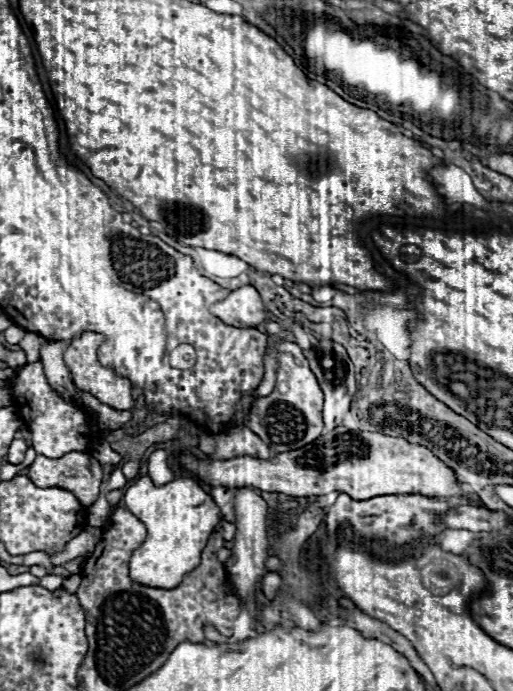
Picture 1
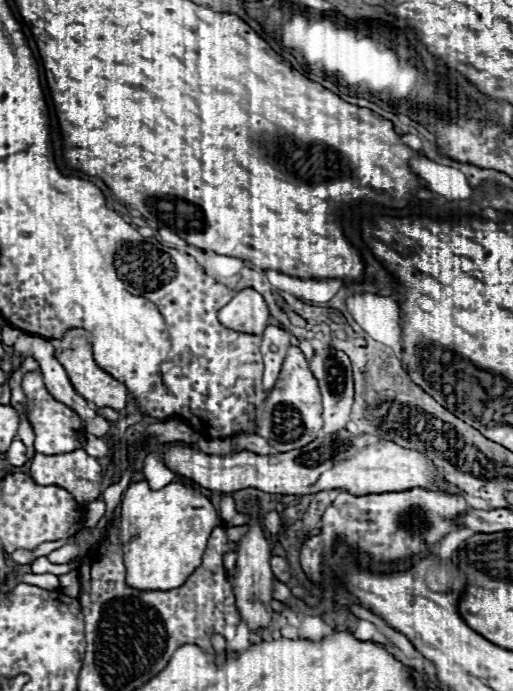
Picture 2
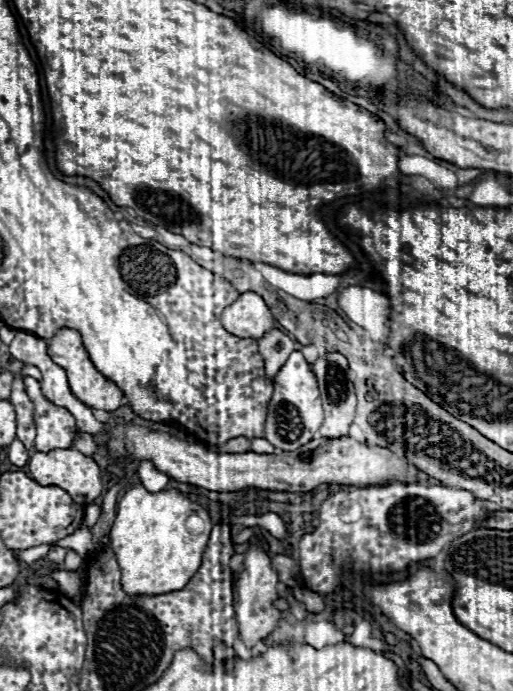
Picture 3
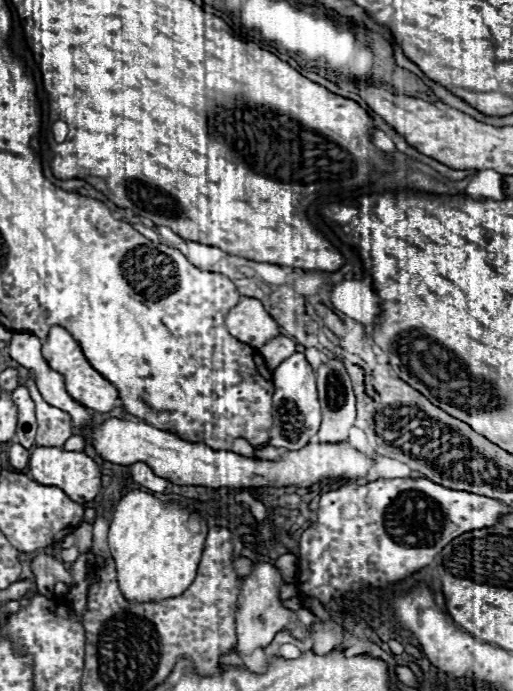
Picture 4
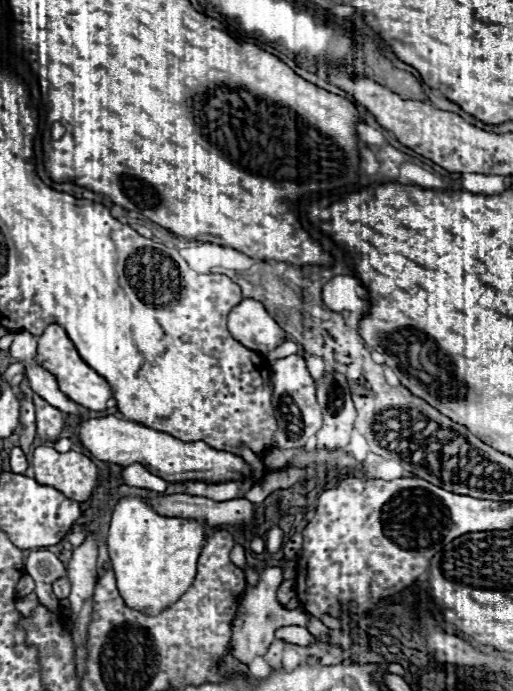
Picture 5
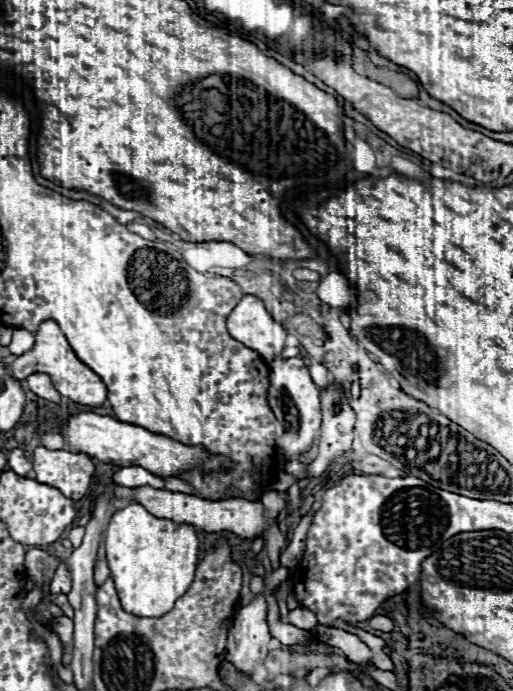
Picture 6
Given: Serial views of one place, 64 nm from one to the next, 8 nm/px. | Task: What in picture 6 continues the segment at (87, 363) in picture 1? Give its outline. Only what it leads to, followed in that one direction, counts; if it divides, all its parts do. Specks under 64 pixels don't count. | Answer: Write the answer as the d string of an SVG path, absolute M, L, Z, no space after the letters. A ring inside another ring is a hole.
M52 320L42 322L42 326L36 332L36 344L34 344L34 348L30 352L18 356L8 366L8 370L10 370L10 374L12 374L14 380L24 380L32 372L46 372L46 374L50 374L56 390L62 396L66 396L66 398L70 398L70 400L74 400L78 404L84 404L84 406L102 406L106 402L108 390L106 390L104 382L100 380L100 376L96 372L92 372L84 362L78 360L78 356L74 354L72 346L66 340L66 336L62 334L60 326L56 322L52 322Z

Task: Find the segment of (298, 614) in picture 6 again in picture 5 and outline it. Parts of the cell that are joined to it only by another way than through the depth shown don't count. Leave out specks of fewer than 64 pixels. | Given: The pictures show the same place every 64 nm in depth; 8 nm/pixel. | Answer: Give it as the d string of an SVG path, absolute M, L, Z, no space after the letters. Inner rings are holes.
M262 568L260 578L254 586L248 586L240 598L240 606L236 612L236 618L232 622L232 642L230 642L230 654L238 658L240 662L248 664L254 656L264 656L268 646L274 640L274 632L282 626L306 626L308 616L304 610L286 610L276 600L276 590L284 582L282 568Z

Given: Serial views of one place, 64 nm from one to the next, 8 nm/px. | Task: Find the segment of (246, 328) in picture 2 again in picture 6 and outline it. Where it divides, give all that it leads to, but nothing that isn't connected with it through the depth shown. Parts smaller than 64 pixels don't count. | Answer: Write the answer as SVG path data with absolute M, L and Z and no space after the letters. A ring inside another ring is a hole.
M244 296L238 302L228 316L228 332L234 340L256 350L266 362L278 358L286 340L286 330L266 312L256 296Z

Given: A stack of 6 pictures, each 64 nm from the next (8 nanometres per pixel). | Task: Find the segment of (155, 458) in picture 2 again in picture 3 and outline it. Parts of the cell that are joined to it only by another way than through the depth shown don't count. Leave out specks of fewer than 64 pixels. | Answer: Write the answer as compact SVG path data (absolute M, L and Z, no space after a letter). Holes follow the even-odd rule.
M142 460L140 462L138 476L140 476L144 488L150 490L150 492L160 492L170 482L170 476L164 474L164 472L160 472L160 470L156 470L156 466L150 460Z

